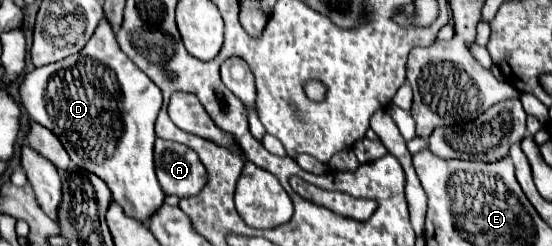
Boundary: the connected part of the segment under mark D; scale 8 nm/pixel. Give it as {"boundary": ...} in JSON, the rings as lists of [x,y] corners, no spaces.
{"boundary":[[[101,20],[91,40],[81,50],[81,56],[69,56],[67,60],[47,64],[27,72],[19,84],[19,98],[29,116],[49,128],[65,146],[75,166],[97,174],[111,190],[113,200],[121,204],[125,214],[147,222],[147,218],[163,204],[163,190],[157,182],[153,168],[153,142],[155,142],[155,118],[161,110],[161,90],[153,84],[123,52],[117,48],[115,30],[109,20]]]}

